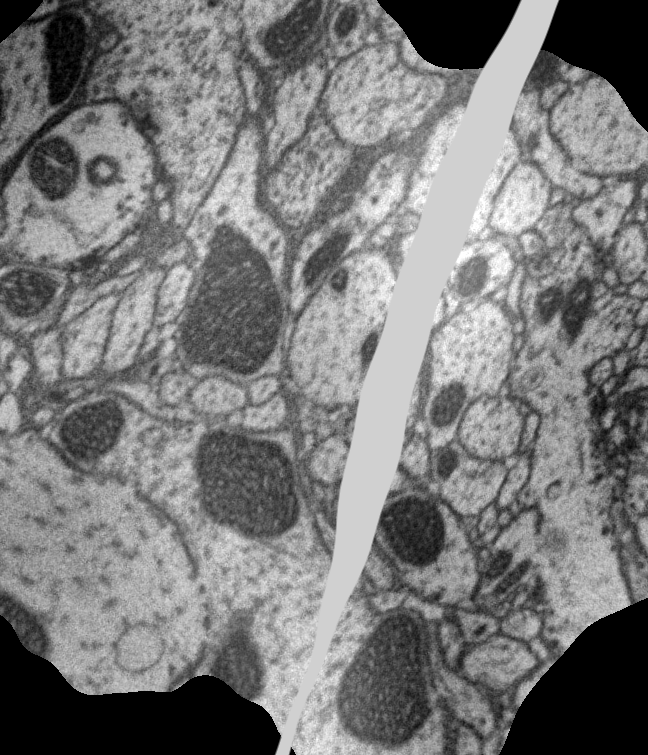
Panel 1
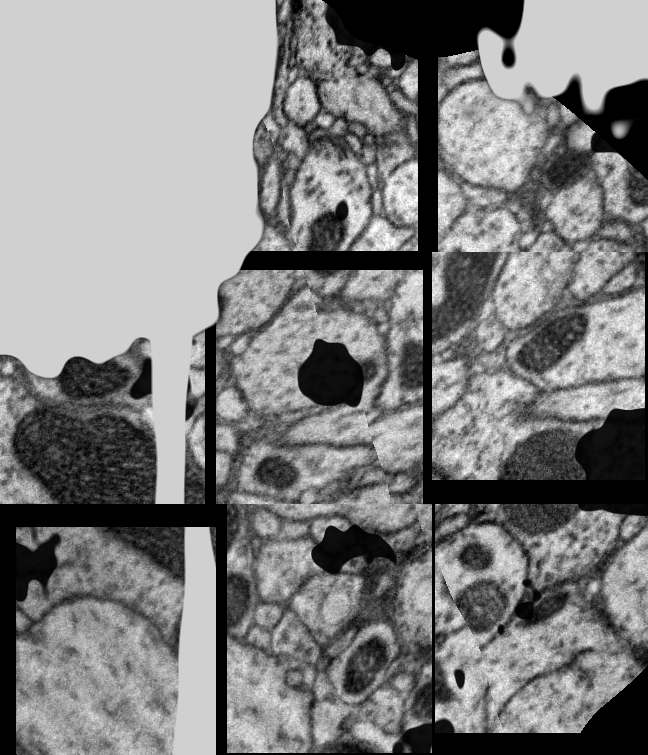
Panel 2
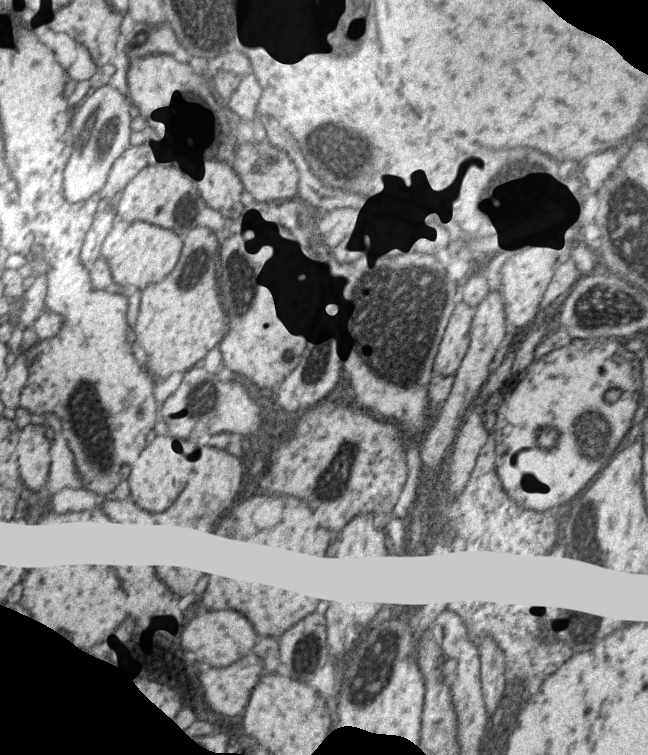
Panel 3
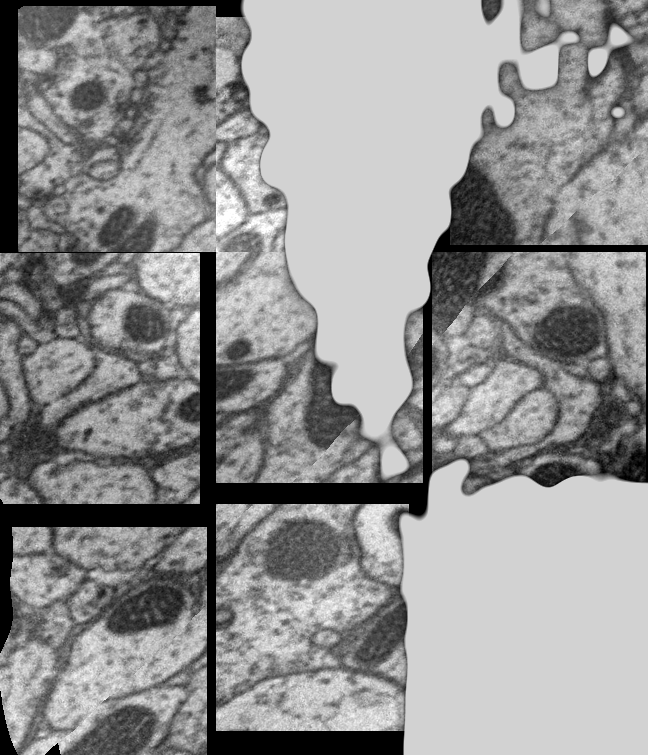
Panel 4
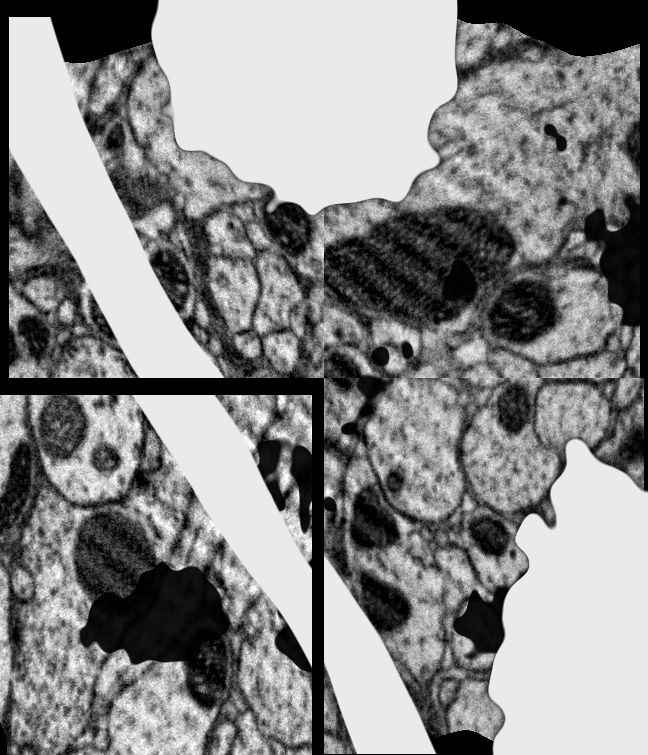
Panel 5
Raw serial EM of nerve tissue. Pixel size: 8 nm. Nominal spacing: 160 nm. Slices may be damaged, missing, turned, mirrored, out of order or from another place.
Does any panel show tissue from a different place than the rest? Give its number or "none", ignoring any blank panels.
none

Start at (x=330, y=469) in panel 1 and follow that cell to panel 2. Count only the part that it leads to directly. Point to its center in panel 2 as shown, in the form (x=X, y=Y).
(x=254, y=277)

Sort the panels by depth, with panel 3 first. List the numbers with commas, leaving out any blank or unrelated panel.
3, 1, 4, 5, 2

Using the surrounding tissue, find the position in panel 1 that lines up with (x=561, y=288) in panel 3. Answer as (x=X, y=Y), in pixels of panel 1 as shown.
(x=63, y=322)

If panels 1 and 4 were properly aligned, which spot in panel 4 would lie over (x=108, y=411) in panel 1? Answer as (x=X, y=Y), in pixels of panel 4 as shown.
(x=546, y=339)

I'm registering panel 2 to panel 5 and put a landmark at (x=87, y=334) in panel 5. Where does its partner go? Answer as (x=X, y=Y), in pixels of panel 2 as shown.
(x=406, y=658)

